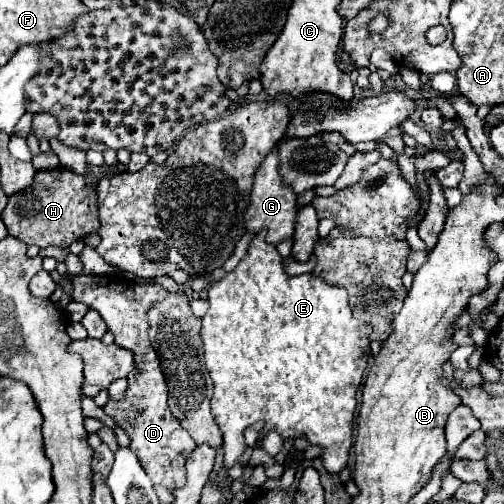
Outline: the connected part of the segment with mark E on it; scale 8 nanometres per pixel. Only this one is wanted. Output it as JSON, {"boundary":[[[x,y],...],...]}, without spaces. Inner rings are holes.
{"boundary":[[[263,230],[253,238],[249,252],[239,262],[239,266],[207,290],[209,310],[203,316],[201,338],[205,350],[205,366],[215,384],[211,412],[223,432],[225,466],[233,480],[241,478],[247,466],[263,466],[267,478],[279,480],[283,476],[283,466],[277,464],[275,458],[271,458],[261,448],[263,436],[269,430],[275,430],[283,440],[307,438],[311,444],[321,446],[321,460],[325,470],[331,474],[341,472],[347,466],[349,448],[353,442],[351,432],[357,406],[355,394],[372,357],[369,340],[371,326],[353,318],[345,288],[329,286],[327,282],[311,274],[287,276],[281,260],[283,258],[275,250],[275,246],[265,242]],[[255,422],[265,422],[265,426],[261,430],[259,442],[255,444],[249,464],[241,464],[239,456],[245,452],[243,432]]]}

